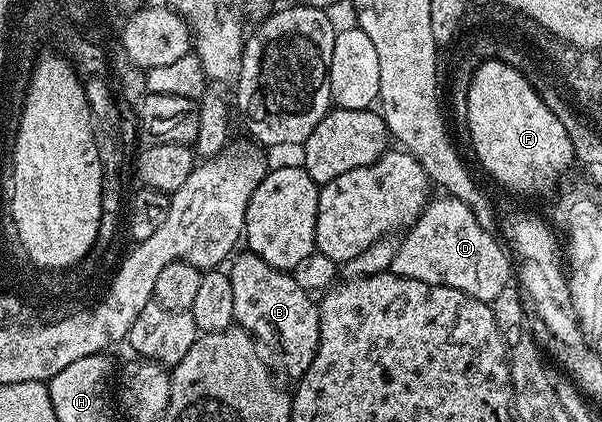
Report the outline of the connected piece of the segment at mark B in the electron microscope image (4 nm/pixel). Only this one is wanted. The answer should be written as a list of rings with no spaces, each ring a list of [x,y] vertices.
[[[248,249],[243,250],[243,255],[237,255],[233,256],[228,267],[228,274],[232,281],[234,323],[253,337],[271,368],[283,380],[297,381],[304,373],[308,373],[308,365],[312,365],[312,357],[316,357],[316,349],[320,345],[320,317],[315,300],[310,300],[313,299],[311,292],[300,289],[300,285],[296,285],[291,272],[281,271],[268,265],[268,261],[253,255]]]

